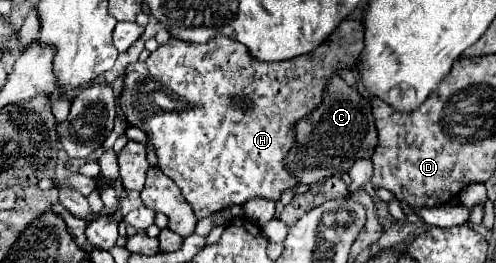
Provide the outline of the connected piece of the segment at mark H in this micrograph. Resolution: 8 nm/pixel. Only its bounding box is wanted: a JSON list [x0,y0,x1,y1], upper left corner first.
[122,19,364,221]

